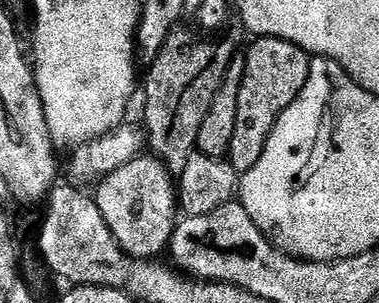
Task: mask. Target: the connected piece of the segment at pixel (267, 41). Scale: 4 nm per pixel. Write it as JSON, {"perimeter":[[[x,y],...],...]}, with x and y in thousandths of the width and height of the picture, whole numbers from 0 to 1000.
{"perimeter":[[[673,122],[641,188],[641,257],[625,314],[623,403],[615,406],[615,459],[599,488],[596,535],[623,578],[678,551],[689,498],[731,406],[731,393],[794,314],[805,261],[815,248],[821,188],[794,155],[728,122]]]}

